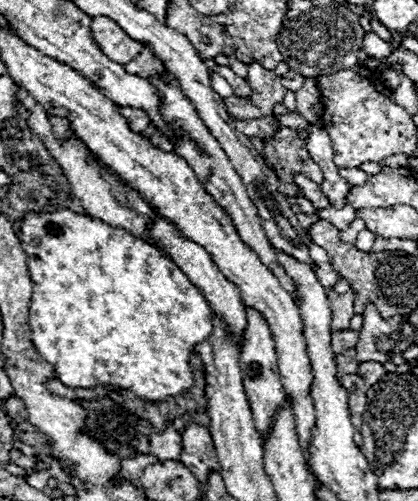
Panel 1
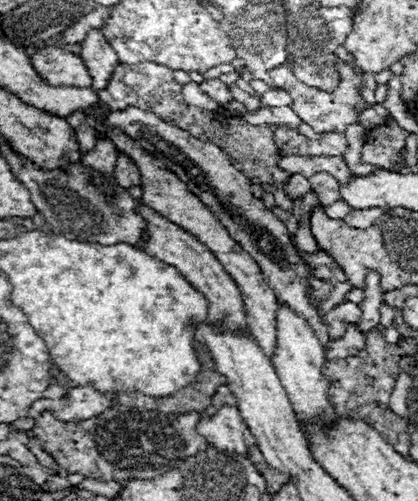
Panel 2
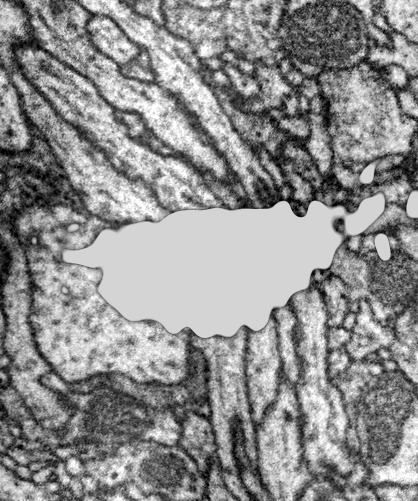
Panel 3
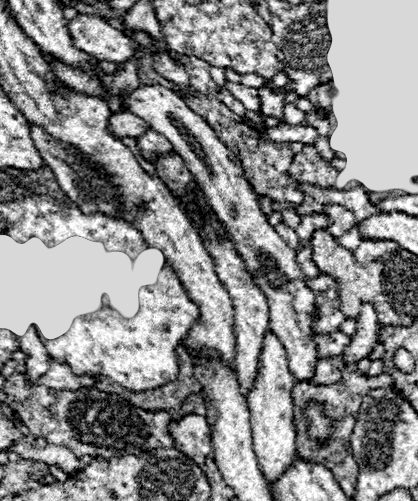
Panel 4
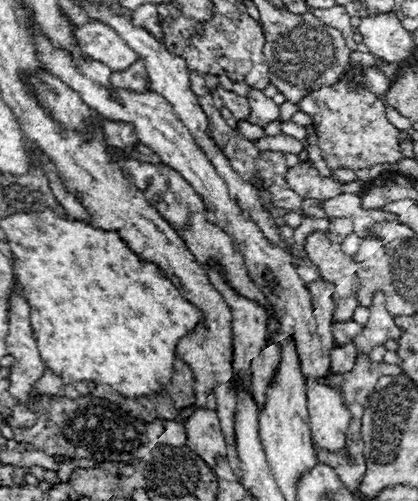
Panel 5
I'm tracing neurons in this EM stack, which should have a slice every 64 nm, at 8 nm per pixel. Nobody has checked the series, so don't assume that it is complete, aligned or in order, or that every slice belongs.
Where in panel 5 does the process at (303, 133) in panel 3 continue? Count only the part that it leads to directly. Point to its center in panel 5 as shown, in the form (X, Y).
(282, 144)

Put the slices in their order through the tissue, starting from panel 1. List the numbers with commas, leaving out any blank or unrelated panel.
1, 3, 5, 4, 2

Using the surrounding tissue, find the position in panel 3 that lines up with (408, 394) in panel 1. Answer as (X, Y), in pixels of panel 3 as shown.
(403, 388)

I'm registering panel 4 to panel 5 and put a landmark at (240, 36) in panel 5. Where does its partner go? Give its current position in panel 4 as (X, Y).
(245, 26)

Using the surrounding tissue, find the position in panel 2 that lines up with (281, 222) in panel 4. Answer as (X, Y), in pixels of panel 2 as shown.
(278, 202)

